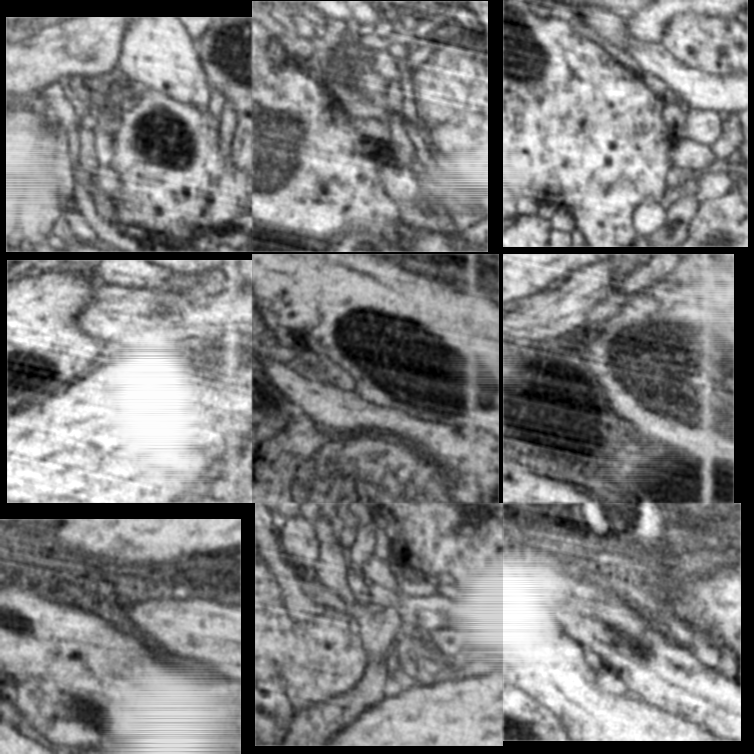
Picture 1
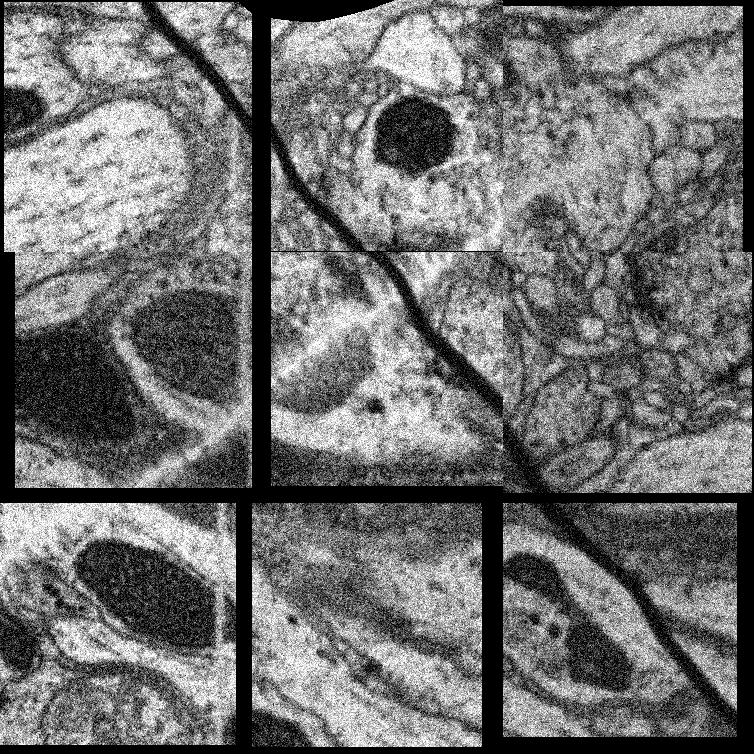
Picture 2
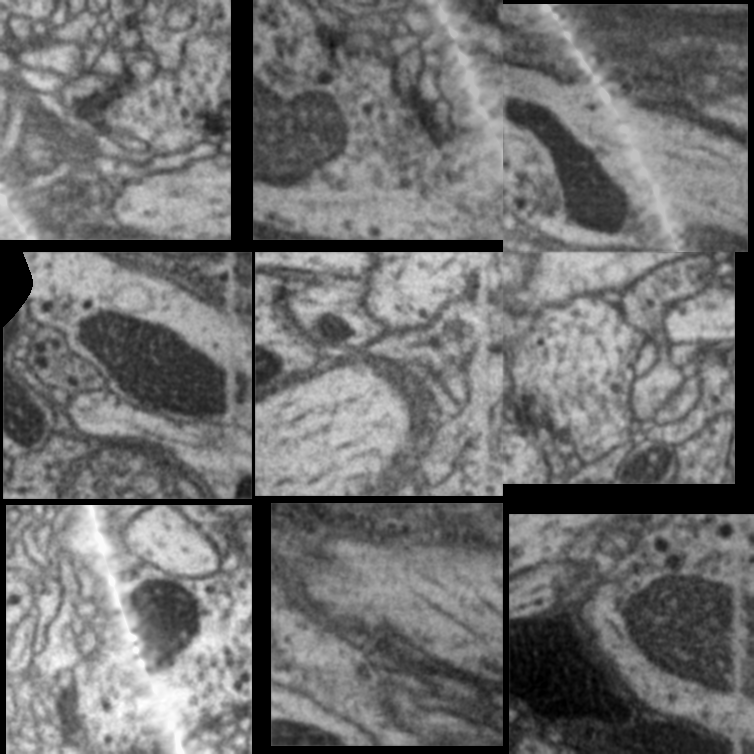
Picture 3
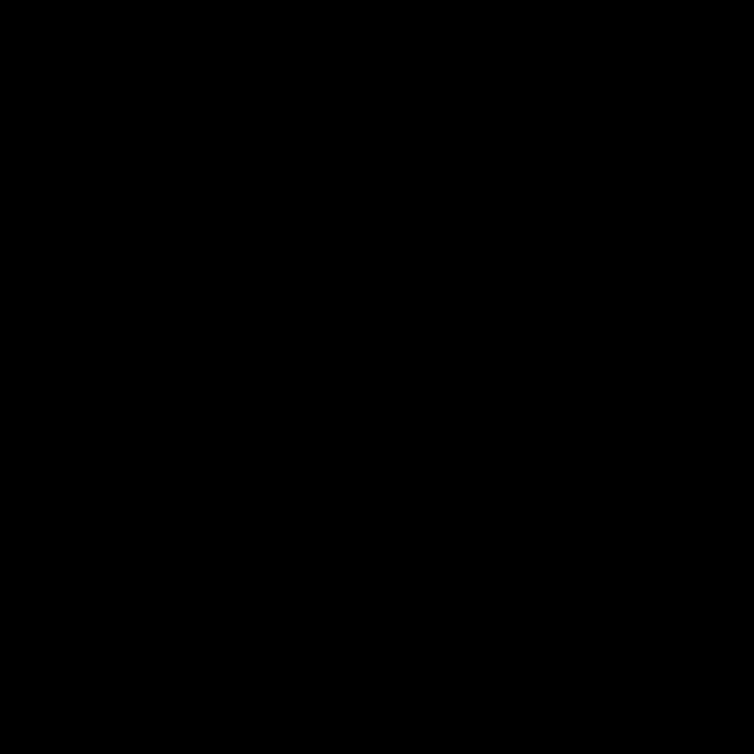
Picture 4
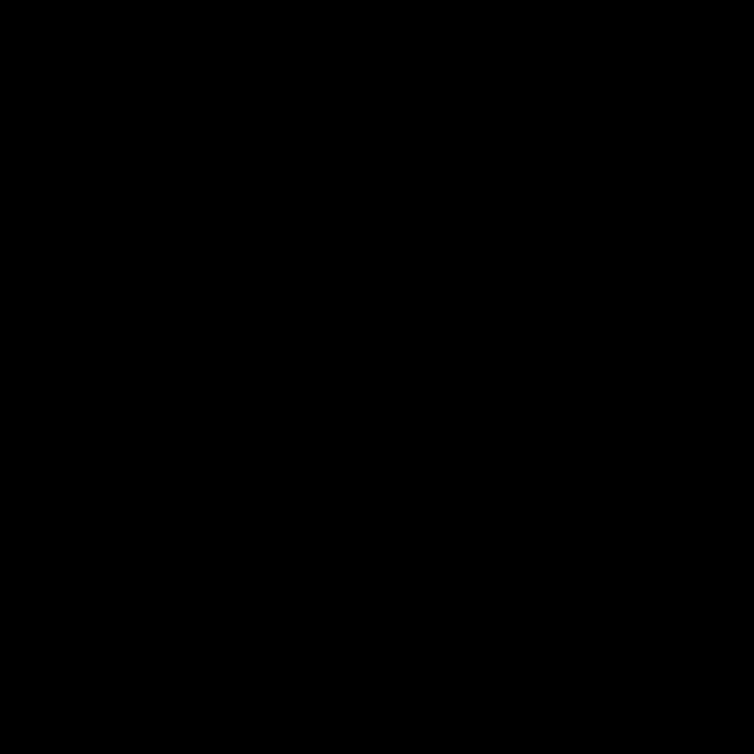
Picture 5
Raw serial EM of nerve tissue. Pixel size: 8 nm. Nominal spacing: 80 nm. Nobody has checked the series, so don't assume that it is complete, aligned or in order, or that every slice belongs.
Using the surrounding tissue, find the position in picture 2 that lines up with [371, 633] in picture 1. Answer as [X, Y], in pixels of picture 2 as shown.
[611, 386]

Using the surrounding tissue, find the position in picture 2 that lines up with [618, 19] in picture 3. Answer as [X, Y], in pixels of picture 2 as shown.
[604, 515]

